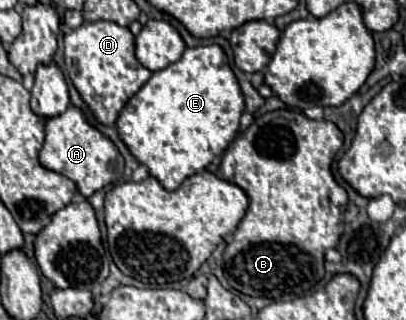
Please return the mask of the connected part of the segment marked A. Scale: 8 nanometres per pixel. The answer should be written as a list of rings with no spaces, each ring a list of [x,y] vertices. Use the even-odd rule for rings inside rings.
[[[69,106],[63,114],[47,120],[45,144],[39,152],[39,162],[49,170],[71,178],[77,184],[79,194],[83,194],[85,198],[89,198],[103,186],[117,182],[123,174],[123,156],[119,154],[117,146],[95,126],[91,126],[83,110],[77,106]]]

